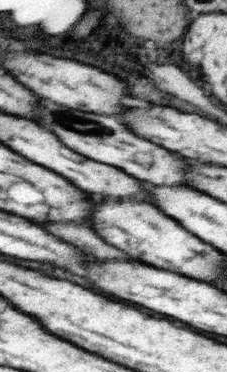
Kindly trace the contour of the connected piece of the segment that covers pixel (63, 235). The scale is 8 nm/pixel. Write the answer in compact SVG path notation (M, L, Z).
M42 223L46 231L50 231L52 235L60 235L60 239L70 241L72 245L76 245L78 249L82 249L84 253L90 253L98 259L112 259L112 261L134 261L132 257L128 257L128 253L106 245L102 239L98 239L94 235L94 231L80 227L80 225L56 225L56 223Z

